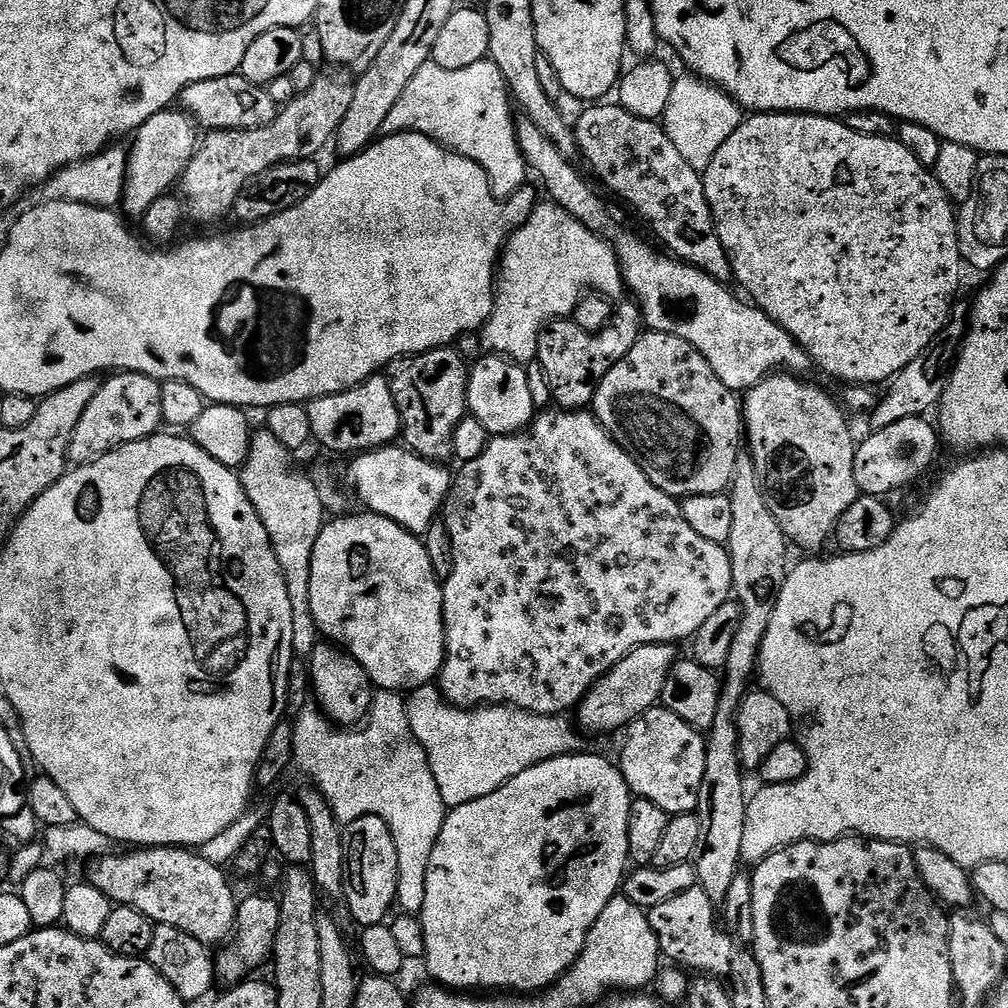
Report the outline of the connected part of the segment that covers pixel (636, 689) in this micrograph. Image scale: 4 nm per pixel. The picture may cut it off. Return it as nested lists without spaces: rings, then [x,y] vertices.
[[[641,644],[626,658],[622,658],[603,678],[584,695],[578,705],[579,727],[588,732],[616,732],[627,729],[642,714],[660,704],[662,686],[666,686],[666,674],[678,659],[677,645]]]

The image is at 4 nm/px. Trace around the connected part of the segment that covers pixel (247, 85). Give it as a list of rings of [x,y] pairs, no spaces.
[[[239,74],[210,78],[206,82],[194,82],[181,94],[178,104],[204,130],[261,128],[274,122],[278,111],[278,106],[274,98],[270,98],[267,87],[250,82]]]

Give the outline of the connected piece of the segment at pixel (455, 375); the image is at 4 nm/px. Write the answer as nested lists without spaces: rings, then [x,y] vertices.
[[[455,347],[432,348],[417,356],[401,358],[390,372],[392,393],[400,411],[402,440],[408,451],[423,460],[448,462],[453,459],[452,447],[458,422],[468,411],[469,365],[464,365]]]

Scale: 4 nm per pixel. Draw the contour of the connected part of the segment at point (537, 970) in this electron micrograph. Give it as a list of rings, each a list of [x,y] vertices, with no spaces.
[[[569,754],[559,756],[558,758],[550,758],[541,764],[530,766],[530,770],[522,770],[522,774],[518,774],[518,778],[510,778],[510,782],[506,782],[501,788],[494,790],[494,794],[486,794],[486,798],[478,798],[474,802],[466,802],[466,806],[458,806],[449,811],[442,826],[442,834],[438,834],[438,842],[434,846],[434,854],[430,854],[430,866],[426,870],[426,902],[422,902],[422,910],[418,914],[420,928],[424,931],[424,956],[428,959],[428,972],[436,979],[433,981],[437,985],[449,990],[507,990],[512,994],[535,994],[556,983],[572,967],[572,963],[579,958],[588,937],[588,932],[594,926],[594,922],[598,922],[598,914],[602,914],[602,910],[606,910],[609,902],[616,899],[621,891],[625,875],[629,871],[628,831],[630,830],[630,806],[634,799],[627,782],[624,781],[624,775],[620,773],[619,767],[613,761],[611,764],[604,756],[584,755]]]

